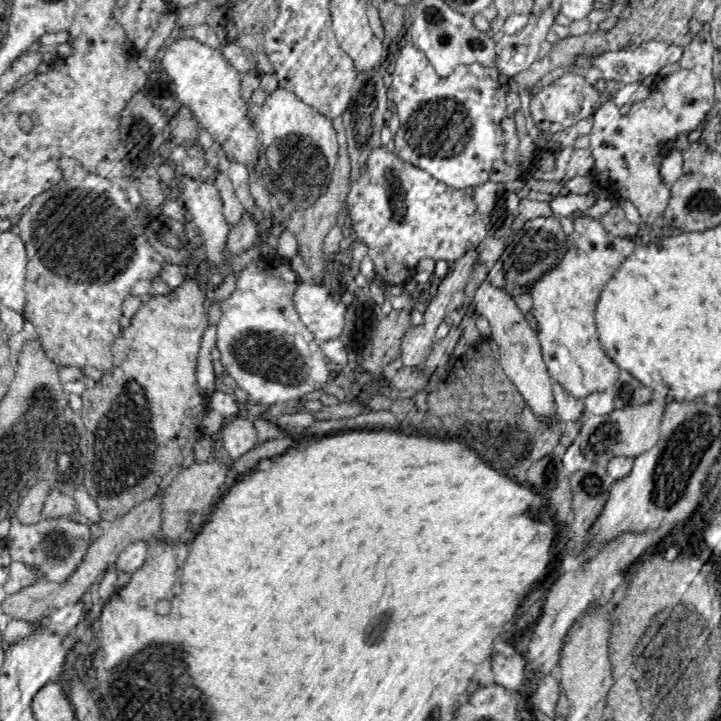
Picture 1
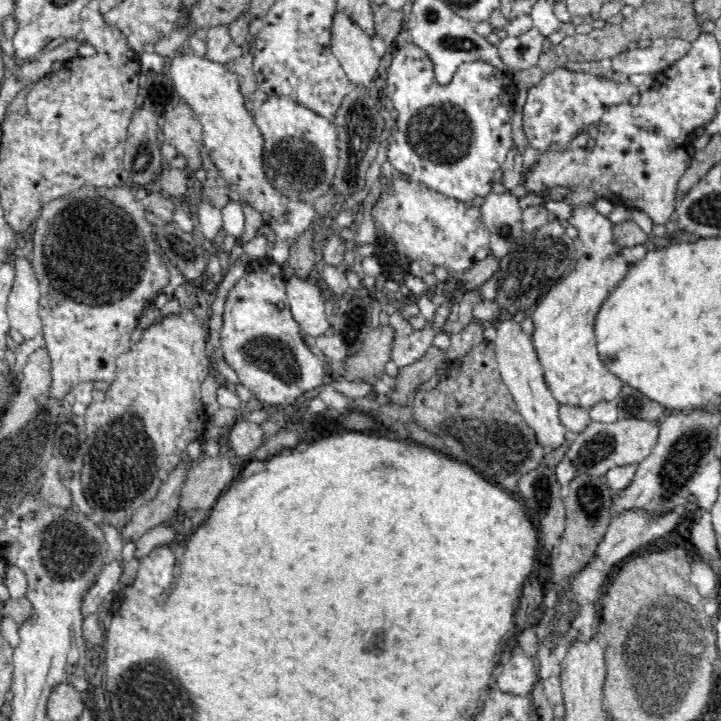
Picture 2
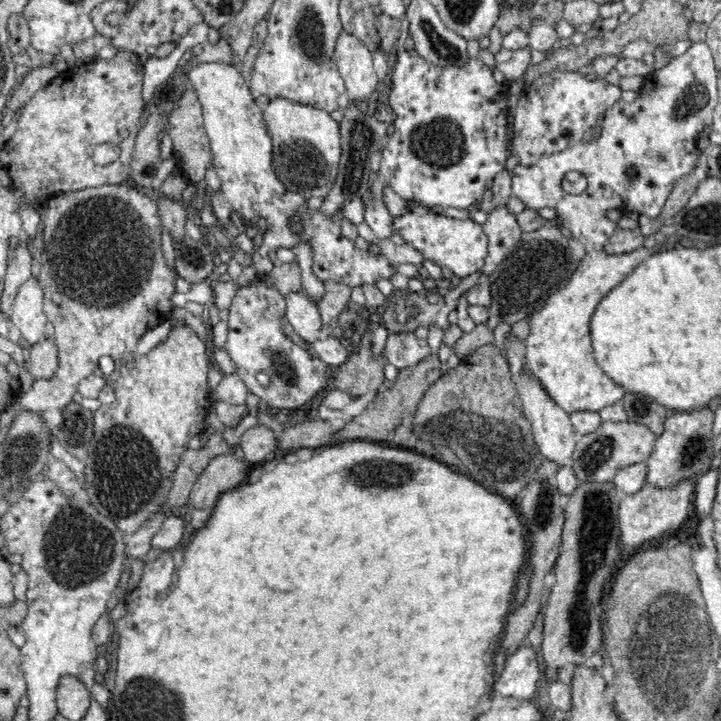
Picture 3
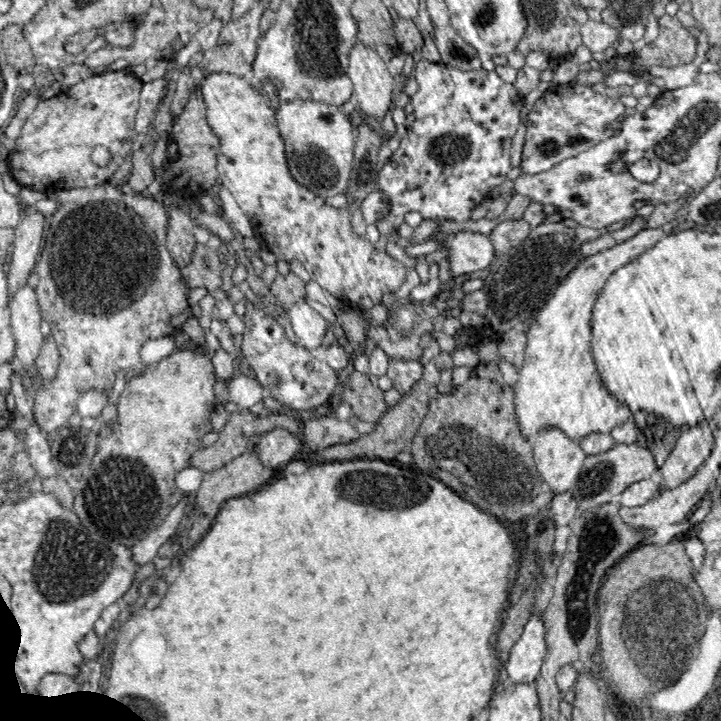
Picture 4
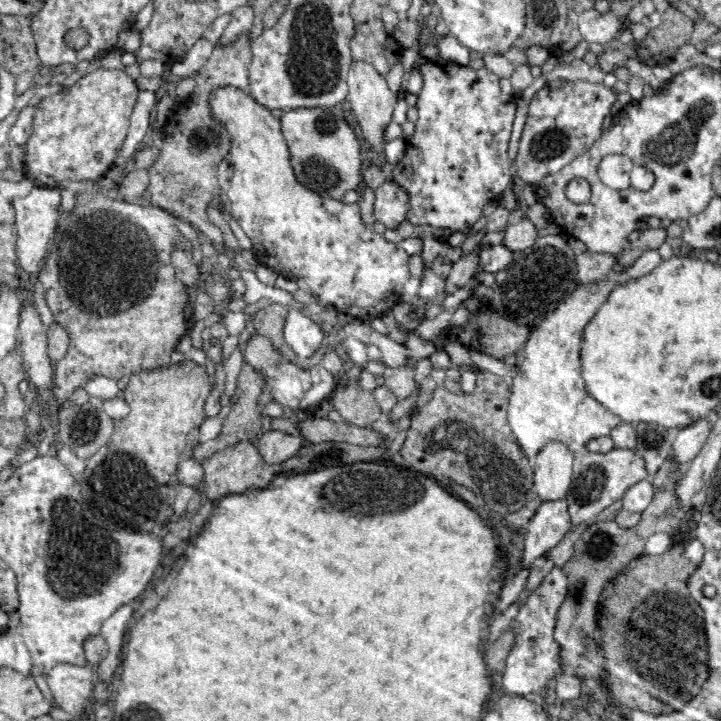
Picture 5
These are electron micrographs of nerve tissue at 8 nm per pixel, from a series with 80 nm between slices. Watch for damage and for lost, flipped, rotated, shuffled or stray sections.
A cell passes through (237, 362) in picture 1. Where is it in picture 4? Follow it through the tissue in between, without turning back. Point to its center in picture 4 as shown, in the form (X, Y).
(278, 365)

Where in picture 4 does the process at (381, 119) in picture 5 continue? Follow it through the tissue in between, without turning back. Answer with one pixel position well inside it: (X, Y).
(373, 83)

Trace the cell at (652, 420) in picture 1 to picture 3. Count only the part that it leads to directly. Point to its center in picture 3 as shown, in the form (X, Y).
(600, 455)

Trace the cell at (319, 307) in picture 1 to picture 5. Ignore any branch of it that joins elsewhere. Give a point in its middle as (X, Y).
(304, 336)

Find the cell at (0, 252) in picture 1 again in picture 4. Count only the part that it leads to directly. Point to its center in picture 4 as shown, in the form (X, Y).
(25, 315)

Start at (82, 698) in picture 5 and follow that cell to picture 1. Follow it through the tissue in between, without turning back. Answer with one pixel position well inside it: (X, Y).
(53, 708)

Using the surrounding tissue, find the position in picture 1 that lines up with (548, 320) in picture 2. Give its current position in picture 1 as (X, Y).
(545, 314)

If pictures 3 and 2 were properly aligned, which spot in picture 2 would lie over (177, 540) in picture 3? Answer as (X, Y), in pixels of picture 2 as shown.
(176, 540)

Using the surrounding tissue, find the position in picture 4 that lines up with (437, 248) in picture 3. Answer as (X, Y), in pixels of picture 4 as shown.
(434, 252)

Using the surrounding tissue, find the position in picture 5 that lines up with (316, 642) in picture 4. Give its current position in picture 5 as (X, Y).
(315, 634)

